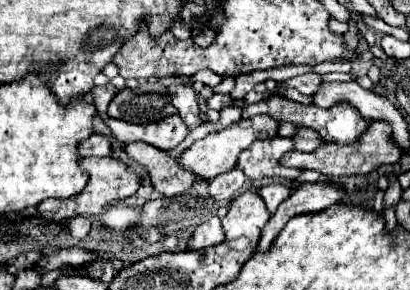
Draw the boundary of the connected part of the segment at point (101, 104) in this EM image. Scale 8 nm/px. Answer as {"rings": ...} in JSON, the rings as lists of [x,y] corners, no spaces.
{"rings":[[[102,85],[102,87],[94,87],[92,91],[90,91],[90,97],[92,97],[92,101],[94,101],[94,105],[96,105],[96,109],[98,109],[98,113],[100,115],[106,115],[106,111],[108,111],[108,105],[110,105],[110,101],[114,99],[114,95],[118,93],[120,89],[116,89],[114,85]]]}

